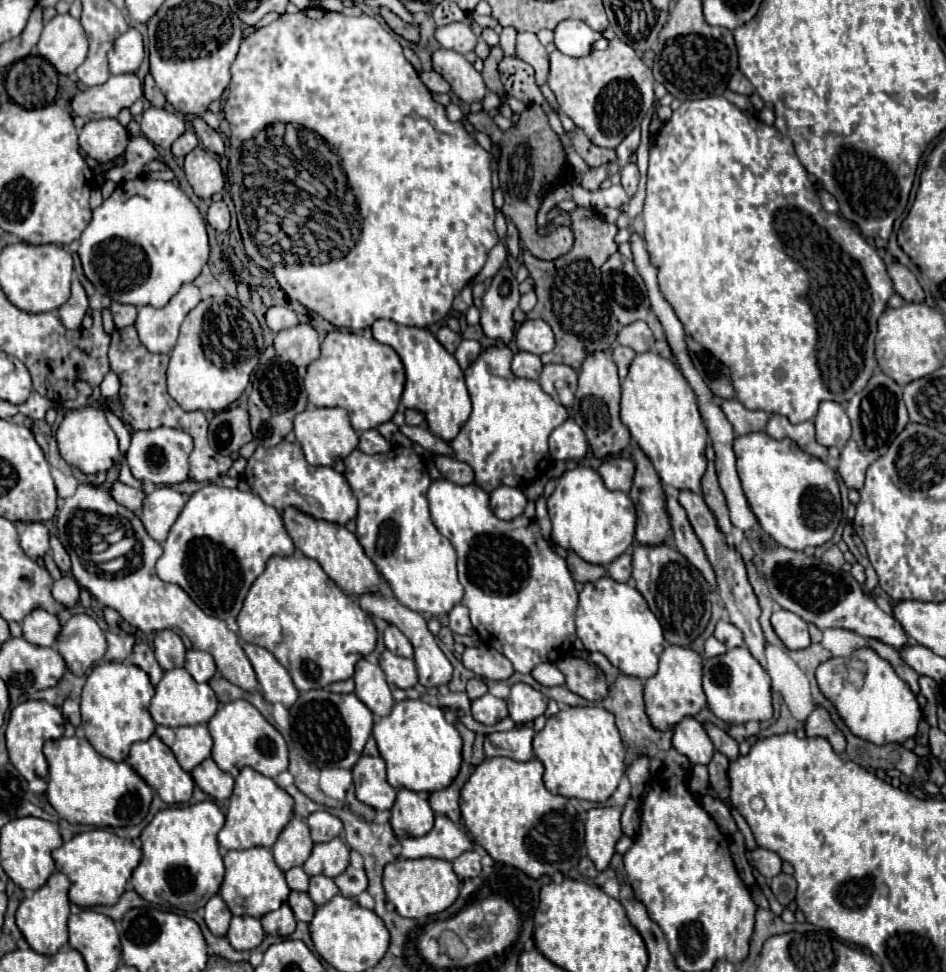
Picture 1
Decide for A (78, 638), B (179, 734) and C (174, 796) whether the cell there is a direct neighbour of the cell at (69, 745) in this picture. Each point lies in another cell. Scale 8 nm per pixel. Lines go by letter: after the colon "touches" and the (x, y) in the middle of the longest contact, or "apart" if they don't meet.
A: apart
B: apart
C: touches (140, 777)

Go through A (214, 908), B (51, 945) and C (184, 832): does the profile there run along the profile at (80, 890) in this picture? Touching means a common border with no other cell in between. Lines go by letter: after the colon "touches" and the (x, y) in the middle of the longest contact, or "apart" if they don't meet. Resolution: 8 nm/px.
A: apart
B: touches (69, 883)
C: touches (137, 864)

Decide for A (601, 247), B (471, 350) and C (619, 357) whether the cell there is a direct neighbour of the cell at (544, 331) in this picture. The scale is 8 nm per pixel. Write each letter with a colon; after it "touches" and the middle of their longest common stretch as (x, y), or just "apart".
A: touches (551, 331)
B: apart
C: apart

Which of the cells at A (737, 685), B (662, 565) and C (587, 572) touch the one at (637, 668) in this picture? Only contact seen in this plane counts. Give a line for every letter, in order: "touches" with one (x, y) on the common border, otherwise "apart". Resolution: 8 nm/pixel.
A: apart
B: touches (651, 611)
C: touches (595, 581)

